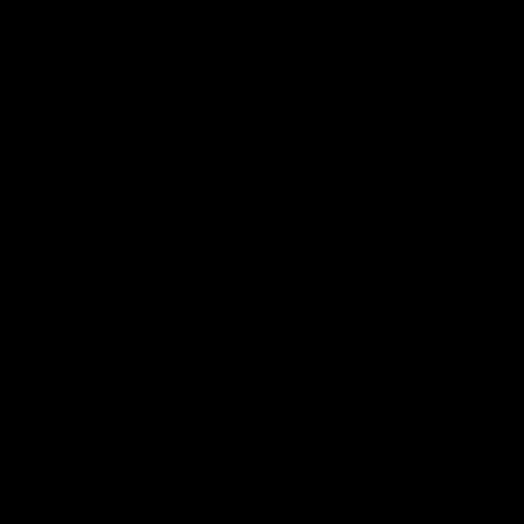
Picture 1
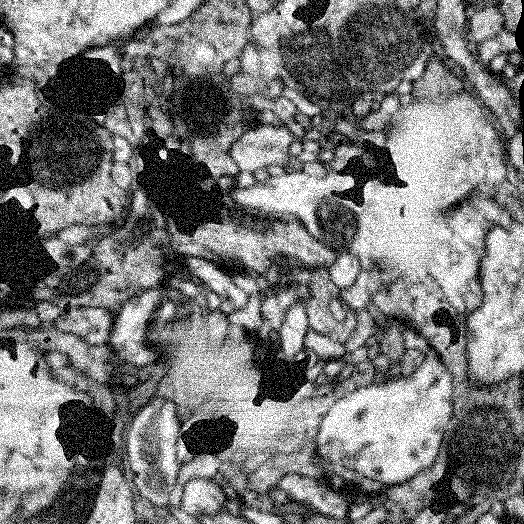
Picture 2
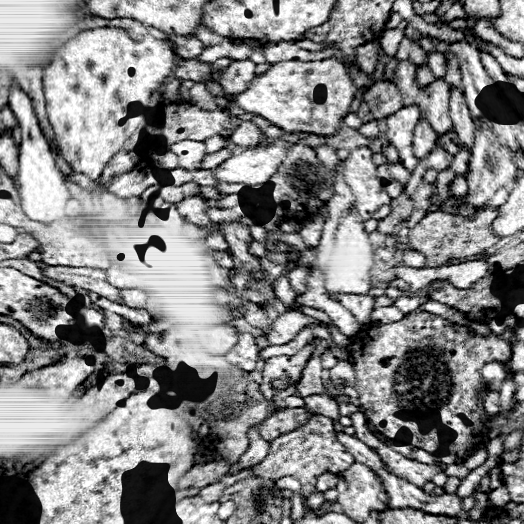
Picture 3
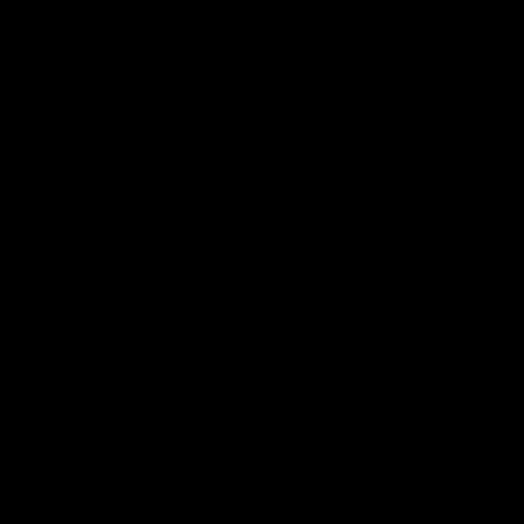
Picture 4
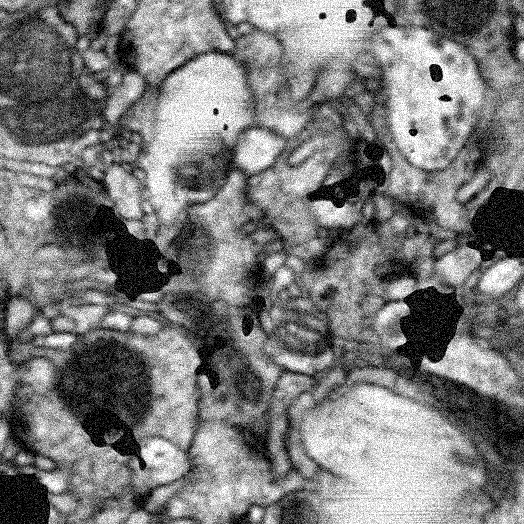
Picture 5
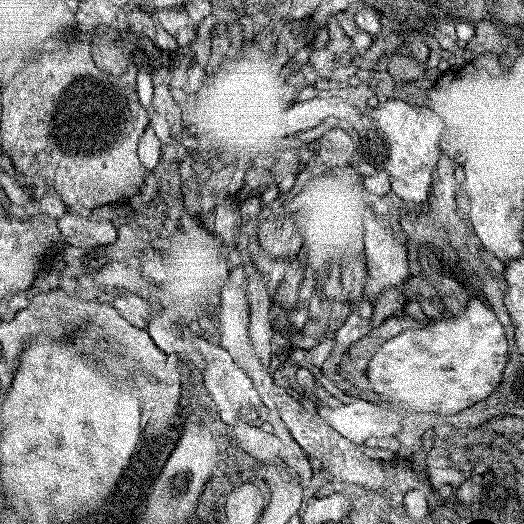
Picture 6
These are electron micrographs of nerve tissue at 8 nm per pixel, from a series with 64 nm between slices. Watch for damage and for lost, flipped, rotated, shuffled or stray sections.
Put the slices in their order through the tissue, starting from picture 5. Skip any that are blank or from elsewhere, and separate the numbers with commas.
5, 2, 6, 3

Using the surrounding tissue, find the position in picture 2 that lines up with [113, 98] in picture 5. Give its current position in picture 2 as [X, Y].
[358, 125]

